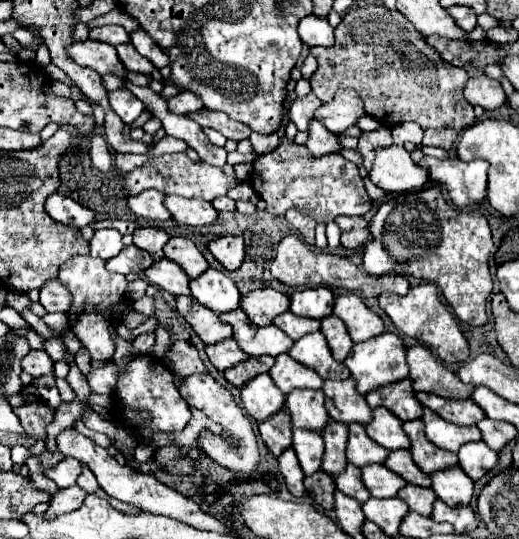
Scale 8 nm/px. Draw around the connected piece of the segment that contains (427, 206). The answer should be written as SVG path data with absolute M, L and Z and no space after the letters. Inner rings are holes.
M438 186L424 188L420 192L406 192L400 194L398 198L392 198L384 202L376 216L370 222L370 232L372 240L366 242L364 246L364 270L372 276L382 276L382 274L400 274L400 276L414 276L428 280L436 284L448 304L452 306L454 314L474 326L484 326L486 324L486 300L492 292L492 276L488 270L488 256L494 246L490 226L484 216L474 214L474 212L462 212L454 206L448 204L444 198L442 190Z

